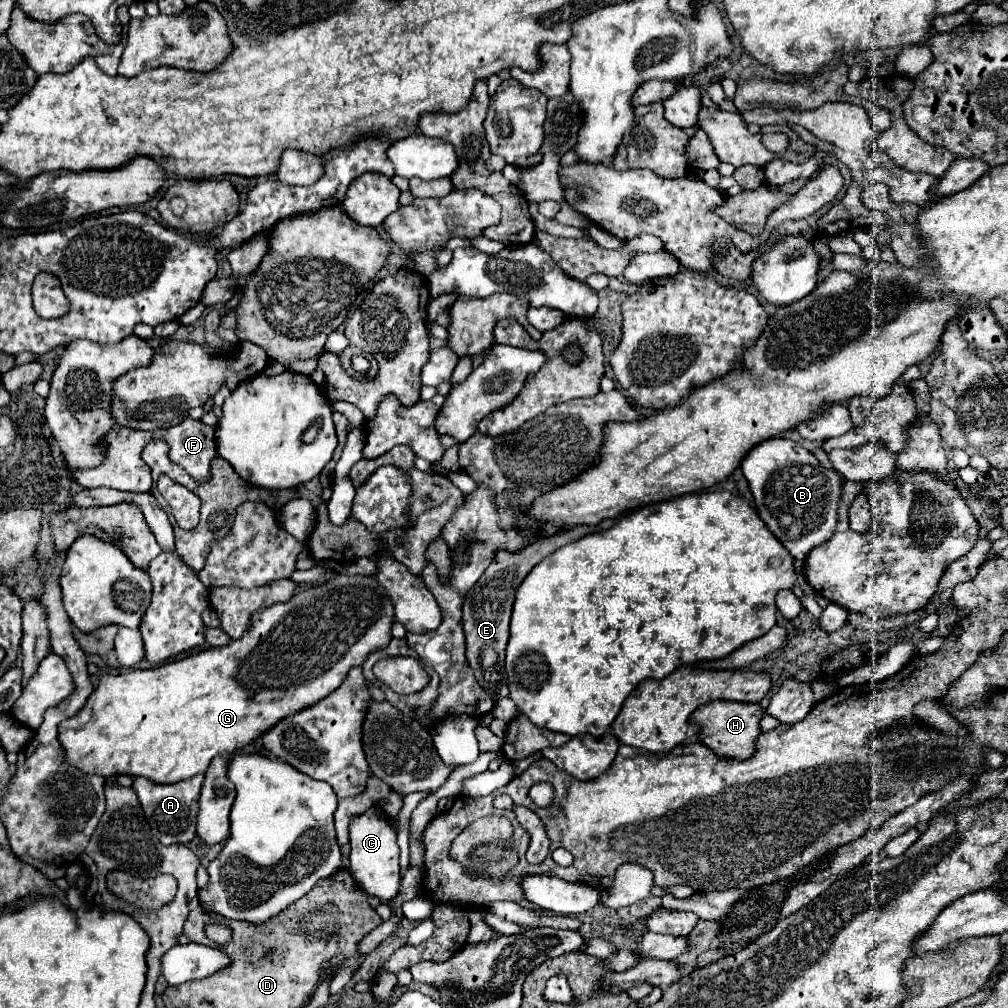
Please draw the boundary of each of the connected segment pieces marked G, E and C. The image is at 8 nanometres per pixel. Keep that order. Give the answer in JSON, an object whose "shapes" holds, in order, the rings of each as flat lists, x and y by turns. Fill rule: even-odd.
{"shapes":[[[345,574,331,576,323,584,301,590,289,602,273,604,271,608,263,608,263,610,253,612,249,628,239,640,231,640,229,644,219,646,219,648,201,650,201,652,191,654,191,656,187,656,183,660,167,662,163,666,157,666,155,670,131,670,131,672,125,672,125,674,119,674,119,676,105,674,101,678,97,690,87,700,85,708,75,718,69,718,69,720,61,722,59,740,61,740,63,748,65,748,67,762,73,762,73,766,81,768,83,772,101,774,105,778,109,778,113,774,129,774,129,776,135,776,135,778,145,776,145,778,149,778,153,782,161,782,161,784,179,782,179,780,191,778,195,774,203,774,217,754,225,756,225,754,233,754,233,752,243,750,245,746,253,744,261,734,265,734,269,728,273,728,279,720,283,720,283,718,287,718,287,716,291,716,295,712,301,712,301,710,317,704,319,700,327,698,331,692,335,692,341,686,341,682,347,678,347,674,349,674,349,670,353,666,361,666,371,652,383,650,391,642,393,622,395,622,393,604,389,600,385,588,377,582,375,576,345,576]],[[613,520,603,522,593,528,571,528,571,530,559,530,553,536,539,536,535,542,527,544,521,552,507,552,499,550,491,562,491,568,483,572,483,576,475,582,475,586,465,594,463,600,463,630,465,630,465,646,467,646,467,664,475,672,475,680,481,684,481,688,491,694,493,698,503,698,509,694,507,688,507,676,505,676,505,646,509,640,509,620,515,600,515,590,523,582,523,578,531,572,535,564,539,564,545,556,559,550,561,546,579,540,585,534,607,530,613,524],[607,526,607,528,605,528]],[[367,810,365,814,357,816,353,824,349,826,349,838,351,838,351,876,355,884,367,892,369,896,377,896,381,902,391,902,399,892,399,846,397,846,397,834,391,828,391,824,385,820,381,810]]]}

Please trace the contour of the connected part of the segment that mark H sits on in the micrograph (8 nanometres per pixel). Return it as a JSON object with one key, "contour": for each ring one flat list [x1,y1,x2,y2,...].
{"contour":[[709,702,701,708,697,708,693,714,693,724,699,726,699,740,707,748,711,748,717,756,733,758,733,760,745,760,755,752,755,740,761,734,759,720,763,716,763,710,759,704,741,704,741,702]]}

